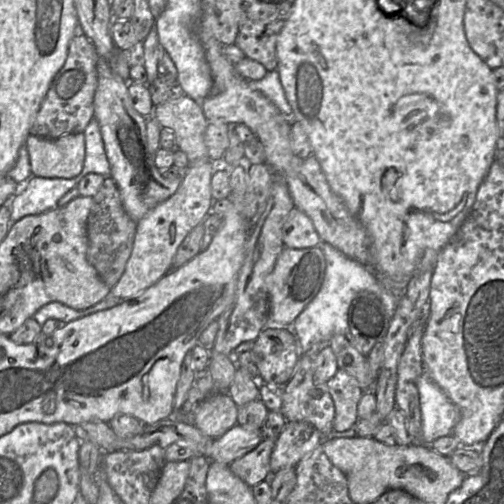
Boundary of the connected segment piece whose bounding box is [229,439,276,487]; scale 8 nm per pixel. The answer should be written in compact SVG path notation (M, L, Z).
M263 439L255 449L233 461L229 465L230 470L251 487L269 480L272 475L270 458L275 441L276 439Z

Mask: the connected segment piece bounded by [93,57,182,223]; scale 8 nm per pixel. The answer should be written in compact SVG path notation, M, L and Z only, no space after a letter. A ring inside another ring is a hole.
M99 57L96 64L98 85L94 96L94 119L98 121L104 149L110 164L110 177L120 192L126 213L137 223L151 209L170 198L179 188L182 177L165 179L155 165L155 153L149 150L147 118L133 107L128 82L117 76L107 58Z

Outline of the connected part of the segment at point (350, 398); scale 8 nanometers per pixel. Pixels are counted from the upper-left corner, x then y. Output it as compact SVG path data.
M340 368L326 384L335 409L333 430L337 432L347 431L358 420L358 403L364 391L353 376Z

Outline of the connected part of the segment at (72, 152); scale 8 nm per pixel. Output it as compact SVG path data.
M84 133L59 138L29 135L25 141L32 176L71 179L80 174L85 160Z

